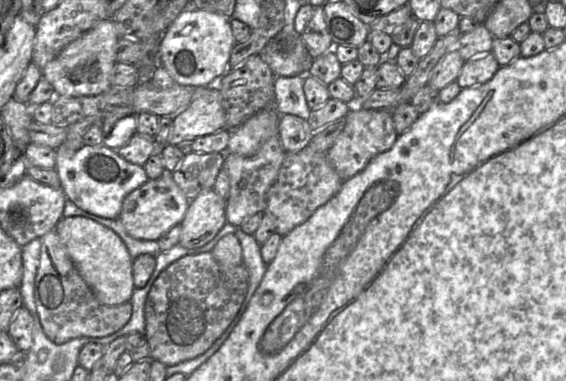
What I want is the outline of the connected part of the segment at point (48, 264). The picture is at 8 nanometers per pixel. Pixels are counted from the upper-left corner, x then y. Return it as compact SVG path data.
M55 230L40 239L39 267L34 281L34 299L42 329L55 344L78 337L105 337L119 331L131 318L129 302L106 306L100 303L78 273Z

